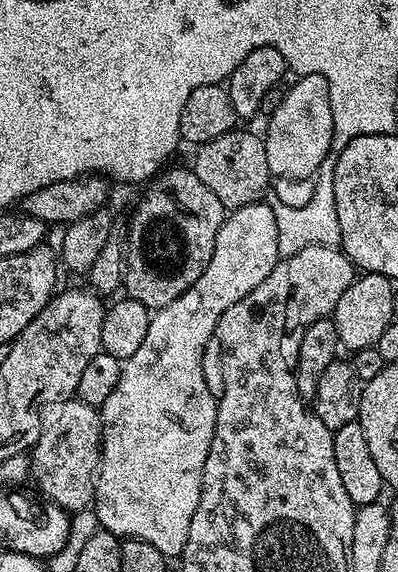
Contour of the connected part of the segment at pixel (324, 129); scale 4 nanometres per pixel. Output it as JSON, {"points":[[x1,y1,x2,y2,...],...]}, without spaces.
{"points":[[308,73,297,77,295,81,296,84,275,108,264,131,267,167,275,179,311,179,331,151,333,113,330,112,326,78,320,73]]}

